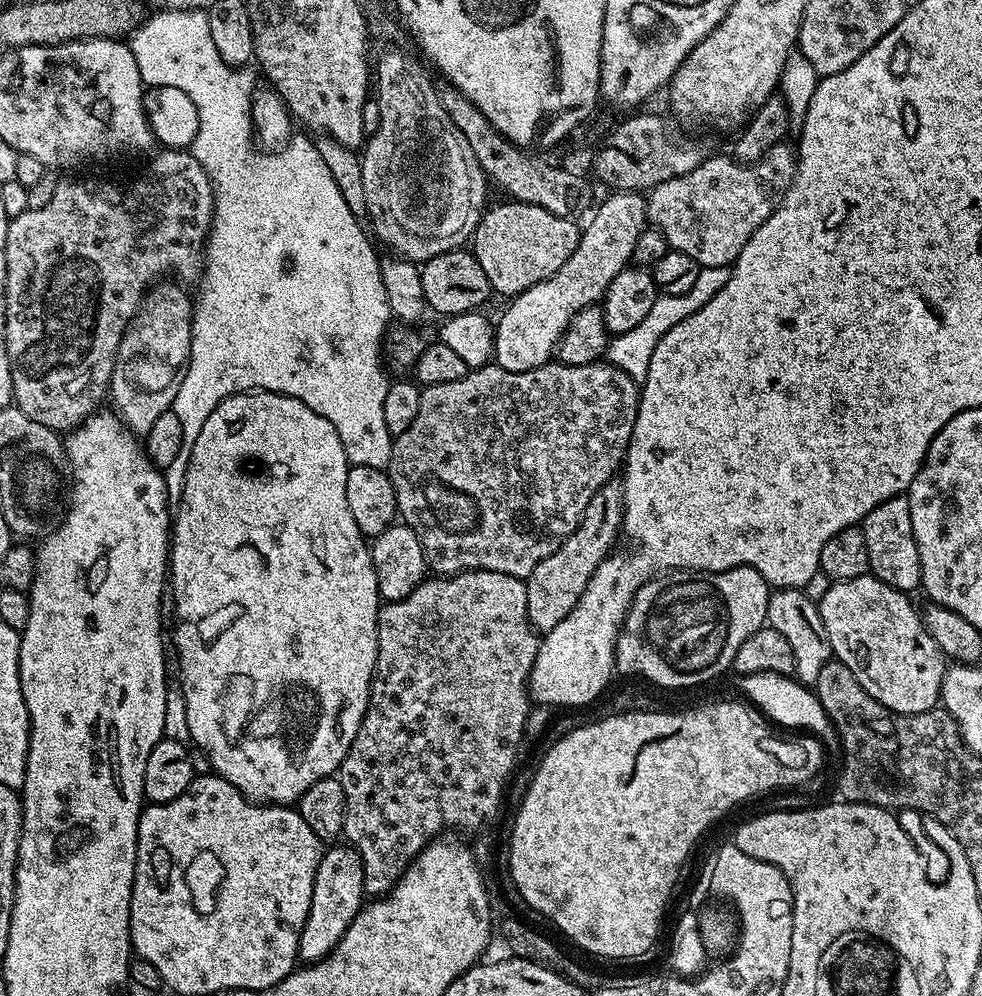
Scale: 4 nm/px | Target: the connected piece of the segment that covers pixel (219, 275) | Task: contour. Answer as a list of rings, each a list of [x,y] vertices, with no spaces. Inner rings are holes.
[[[160,10],[160,13],[158,13],[157,16],[152,16],[148,21],[146,20],[147,19],[145,19],[130,36],[130,47],[134,54],[134,62],[138,62],[138,74],[142,78],[144,85],[148,88],[164,86],[178,87],[178,89],[182,90],[183,93],[188,94],[191,101],[194,102],[194,105],[198,110],[198,132],[192,142],[190,151],[193,158],[202,166],[202,170],[206,170],[206,174],[212,183],[212,193],[214,194],[212,229],[208,231],[208,243],[204,245],[204,270],[202,273],[202,279],[198,284],[198,287],[200,287],[200,297],[197,298],[196,296],[194,300],[194,311],[192,314],[192,345],[189,350],[190,358],[188,360],[187,367],[184,369],[184,377],[181,380],[181,386],[178,388],[177,397],[174,398],[174,402],[171,407],[171,412],[178,414],[178,423],[182,426],[182,438],[184,439],[185,445],[191,446],[194,441],[196,441],[198,434],[202,434],[202,426],[206,426],[206,418],[210,418],[210,414],[214,414],[214,410],[221,402],[223,402],[223,400],[225,400],[227,396],[239,396],[242,392],[250,392],[253,390],[259,390],[261,392],[277,392],[283,396],[298,398],[298,402],[306,402],[306,406],[310,406],[310,410],[314,410],[314,414],[318,414],[322,418],[326,418],[326,422],[330,422],[330,426],[334,426],[334,430],[338,430],[338,434],[342,438],[342,446],[346,451],[348,451],[349,461],[354,462],[358,466],[387,469],[388,463],[390,462],[390,454],[392,453],[392,442],[394,438],[386,430],[386,418],[382,418],[382,402],[386,402],[386,390],[390,383],[390,376],[387,376],[387,374],[384,373],[384,368],[386,369],[386,360],[382,355],[382,345],[385,343],[386,333],[390,327],[390,313],[388,311],[388,303],[386,302],[386,286],[382,286],[382,274],[380,273],[381,257],[379,255],[376,256],[375,250],[372,249],[373,241],[370,239],[369,233],[366,231],[366,228],[366,233],[364,233],[364,228],[362,226],[364,224],[361,223],[359,219],[356,219],[354,214],[350,212],[349,207],[346,206],[346,201],[342,198],[342,193],[338,190],[338,185],[334,182],[333,175],[330,174],[329,167],[326,166],[321,155],[318,154],[315,143],[313,143],[311,139],[289,139],[288,143],[279,150],[259,150],[260,152],[255,152],[255,150],[252,149],[252,144],[254,145],[254,133],[252,130],[252,97],[254,95],[254,87],[252,88],[252,76],[248,73],[248,70],[245,70],[244,68],[232,68],[226,62],[222,62],[222,54],[218,54],[218,49],[214,47],[214,42],[210,38],[210,22],[203,11],[174,12],[171,10]]]

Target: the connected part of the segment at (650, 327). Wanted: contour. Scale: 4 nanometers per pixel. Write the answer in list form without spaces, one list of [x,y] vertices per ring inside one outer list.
[[[731,267],[701,268],[698,282],[694,282],[694,286],[686,290],[686,294],[657,295],[654,307],[647,312],[646,318],[642,318],[642,322],[638,322],[638,326],[625,332],[619,332],[609,339],[606,353],[607,363],[622,370],[630,379],[642,382],[650,370],[650,358],[654,354],[654,346],[658,346],[658,342],[662,342],[664,335],[669,330],[674,330],[674,326],[682,322],[682,318],[690,318],[694,310],[702,310],[702,306],[706,306],[706,302],[710,302],[710,298],[714,298],[714,294],[718,294],[722,286],[726,286],[731,273]]]

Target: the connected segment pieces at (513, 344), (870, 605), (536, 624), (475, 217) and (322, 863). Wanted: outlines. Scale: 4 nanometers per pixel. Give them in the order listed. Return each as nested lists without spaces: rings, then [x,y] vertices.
[[[613,191],[606,197],[600,205],[595,205],[596,213],[592,216],[592,221],[583,225],[580,233],[580,245],[566,258],[566,263],[562,265],[562,270],[534,286],[530,286],[524,292],[511,297],[507,301],[508,309],[498,320],[498,363],[502,370],[507,372],[525,372],[534,370],[549,363],[553,359],[554,353],[560,347],[560,339],[570,326],[574,314],[583,308],[591,308],[599,305],[607,292],[607,287],[623,268],[629,267],[634,246],[638,242],[638,234],[648,224],[648,202],[641,193]]]
[[[869,574],[853,580],[833,582],[830,590],[826,590],[826,594],[818,603],[826,634],[830,638],[833,657],[850,666],[850,674],[858,678],[862,690],[866,690],[870,698],[882,702],[882,706],[898,714],[917,716],[940,704],[946,657],[938,642],[930,638],[926,626],[920,621],[918,608],[908,600],[911,599],[905,593]]]
[[[613,478],[601,486],[594,498],[590,498],[590,506],[586,506],[578,526],[562,541],[558,550],[554,550],[550,558],[542,558],[526,578],[526,614],[537,633],[554,630],[554,626],[578,606],[594,570],[598,570],[609,552],[617,547],[623,523],[624,486],[619,479]]]
[[[384,52],[380,56],[380,61],[374,64],[374,103],[380,107],[380,119],[374,125],[376,133],[367,137],[362,148],[360,162],[362,166],[363,189],[366,194],[367,219],[372,220],[371,231],[376,231],[375,239],[385,244],[389,248],[389,253],[395,254],[399,259],[413,262],[423,262],[434,258],[438,254],[446,254],[450,250],[467,245],[472,239],[473,232],[476,231],[482,213],[485,211],[486,203],[484,199],[488,196],[488,186],[490,180],[485,175],[482,166],[479,165],[478,158],[470,148],[470,142],[463,136],[462,130],[451,120],[450,114],[443,108],[440,101],[438,88],[432,85],[432,80],[428,77],[423,66],[412,56],[407,56],[404,52]]]
[[[351,846],[343,847],[332,848],[329,852],[327,849],[318,862],[318,874],[314,874],[314,898],[310,898],[310,914],[300,935],[298,956],[301,961],[315,962],[329,956],[366,903],[360,855]]]

